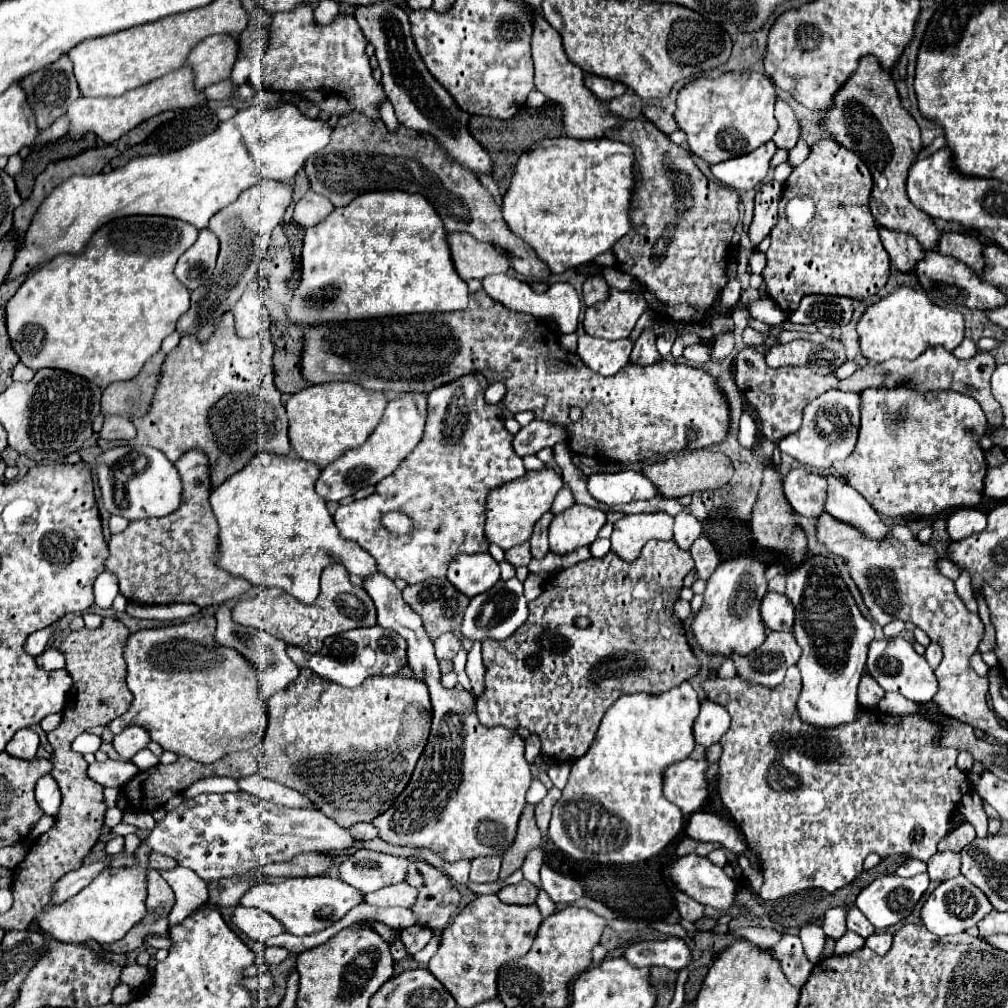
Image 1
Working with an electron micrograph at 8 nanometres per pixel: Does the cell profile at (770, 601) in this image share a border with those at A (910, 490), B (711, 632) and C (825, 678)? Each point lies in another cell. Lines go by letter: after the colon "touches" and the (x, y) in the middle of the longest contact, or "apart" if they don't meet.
A: apart
B: touches (760, 611)
C: touches (794, 610)

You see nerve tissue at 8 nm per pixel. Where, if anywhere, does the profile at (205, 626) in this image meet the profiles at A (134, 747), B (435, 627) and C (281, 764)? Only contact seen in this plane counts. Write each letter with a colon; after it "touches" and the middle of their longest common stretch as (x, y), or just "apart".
A: touches (138, 726)
B: apart
C: touches (208, 763)

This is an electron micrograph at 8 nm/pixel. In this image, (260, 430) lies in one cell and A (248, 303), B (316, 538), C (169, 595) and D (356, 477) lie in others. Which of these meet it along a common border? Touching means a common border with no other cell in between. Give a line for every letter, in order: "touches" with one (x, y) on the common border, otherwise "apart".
A: touches (237, 334)
B: touches (248, 463)
C: touches (206, 456)
D: apart

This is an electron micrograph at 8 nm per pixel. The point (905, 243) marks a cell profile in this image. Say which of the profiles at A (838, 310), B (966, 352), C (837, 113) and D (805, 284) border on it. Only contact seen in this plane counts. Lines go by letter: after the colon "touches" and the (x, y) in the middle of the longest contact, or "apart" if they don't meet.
A: apart
B: apart
C: touches (904, 233)
D: touches (883, 246)

